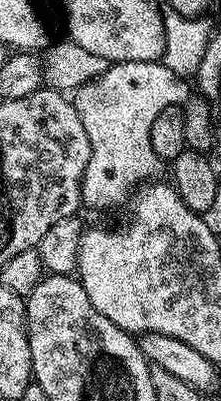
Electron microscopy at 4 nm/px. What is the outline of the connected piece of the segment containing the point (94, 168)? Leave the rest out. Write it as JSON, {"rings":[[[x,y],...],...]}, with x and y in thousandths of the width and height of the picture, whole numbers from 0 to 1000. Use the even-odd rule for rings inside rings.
{"rings":[[[724,150],[710,155],[525,155],[484,180],[330,227],[330,252],[348,269],[348,289],[367,289],[367,309],[385,309],[385,329],[403,329],[412,389],[376,441],[380,516],[416,514],[430,524],[484,524],[498,514],[538,514],[579,501],[633,464],[688,451],[729,416],[710,379],[692,379],[679,357],[679,322],[692,299],[710,299],[724,279],[769,264],[828,264],[855,242],[851,197],[783,180]]]}

